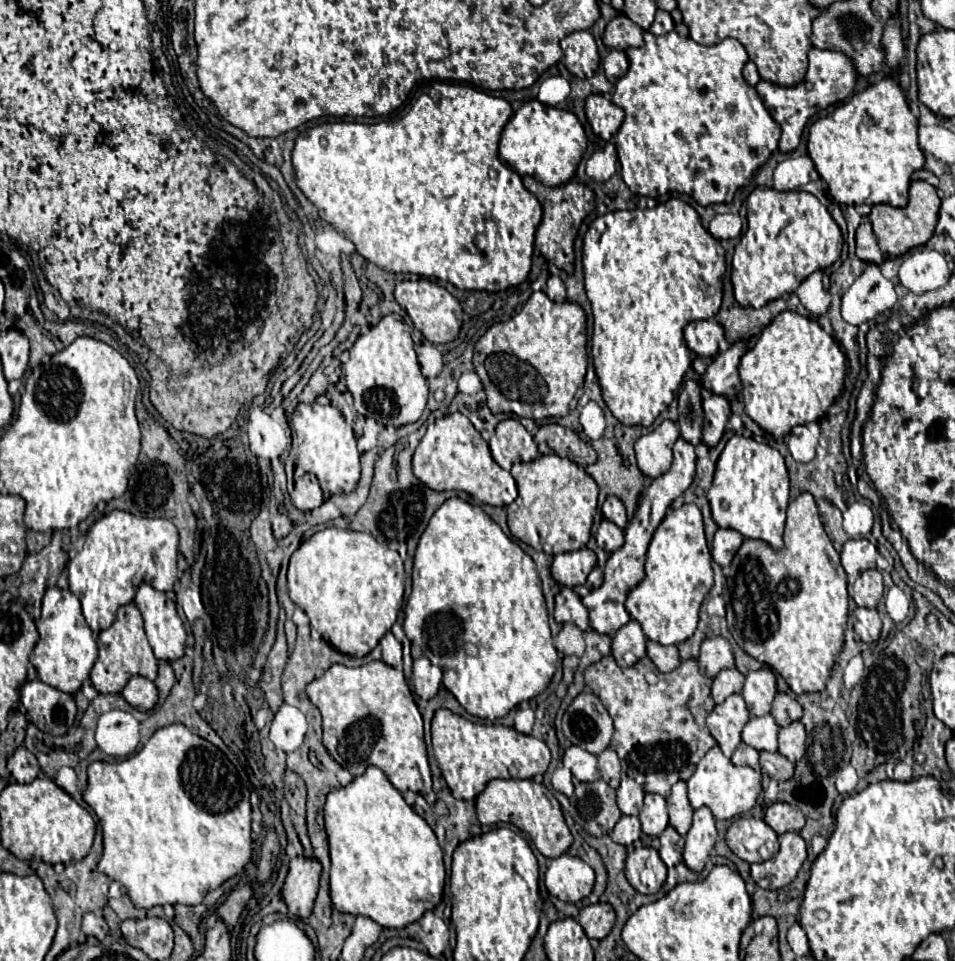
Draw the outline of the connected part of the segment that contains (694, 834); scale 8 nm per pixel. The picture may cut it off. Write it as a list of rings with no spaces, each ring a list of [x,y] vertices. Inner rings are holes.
[[[707,807],[697,809],[693,813],[693,825],[685,837],[685,851],[683,851],[683,861],[691,871],[697,873],[703,871],[705,861],[713,851],[715,839],[717,839],[717,829],[711,809]]]

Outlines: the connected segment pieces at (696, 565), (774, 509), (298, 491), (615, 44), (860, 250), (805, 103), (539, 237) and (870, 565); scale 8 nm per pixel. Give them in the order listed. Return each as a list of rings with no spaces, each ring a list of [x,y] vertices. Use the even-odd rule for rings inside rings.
[[[685,503],[667,513],[657,527],[645,561],[643,581],[627,595],[625,609],[641,625],[643,633],[657,643],[671,645],[689,639],[699,621],[699,607],[713,587],[711,553],[705,541],[703,517],[695,503]]]
[[[733,435],[723,453],[717,459],[717,467],[715,467],[715,479],[713,485],[707,493],[707,499],[711,503],[711,513],[713,519],[719,527],[723,529],[735,529],[739,531],[743,537],[747,539],[761,539],[767,541],[771,547],[781,549],[783,547],[783,527],[785,527],[785,513],[787,513],[787,503],[789,503],[789,475],[787,475],[787,467],[783,461],[783,455],[773,449],[767,443],[757,443],[751,437],[743,437],[743,435]]]
[[[305,473],[295,481],[295,491],[291,493],[291,501],[299,511],[311,511],[323,503],[323,493],[315,475]]]
[[[619,13],[615,19],[607,23],[607,29],[603,33],[603,43],[609,49],[619,49],[619,51],[625,51],[629,47],[641,47],[643,31],[629,17]]]
[[[867,219],[857,229],[857,257],[865,263],[875,263],[875,265],[881,265],[885,261],[885,255],[881,253],[871,223]]]
[[[815,47],[809,51],[809,69],[807,69],[803,83],[799,83],[795,87],[777,87],[777,85],[771,85],[769,81],[759,81],[759,85],[755,89],[757,89],[759,97],[763,99],[765,107],[769,109],[771,117],[781,127],[779,151],[781,153],[795,151],[799,147],[805,123],[821,109],[827,109],[829,105],[849,97],[853,93],[855,81],[857,81],[857,73],[855,73],[851,61],[847,57],[843,57],[843,53],[821,51]]]
[[[523,177],[523,185],[527,191],[531,191],[537,201],[541,203],[543,207],[543,219],[537,227],[537,233],[535,233],[535,247],[541,251],[541,255],[557,265],[559,269],[563,269],[565,273],[573,273],[573,241],[577,237],[577,231],[583,223],[583,219],[589,215],[594,209],[594,193],[593,190],[582,183],[577,181],[569,181],[561,187],[545,187],[543,183],[535,181],[533,177]]]
[[[851,539],[841,549],[841,563],[849,577],[857,577],[867,569],[875,569],[877,557],[877,547],[867,539]]]

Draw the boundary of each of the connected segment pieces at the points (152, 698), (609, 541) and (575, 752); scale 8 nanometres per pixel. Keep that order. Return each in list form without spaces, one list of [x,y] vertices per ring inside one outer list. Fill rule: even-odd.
[[[141,675],[131,677],[121,695],[125,697],[125,701],[131,707],[135,707],[139,711],[151,711],[155,707],[155,703],[157,703],[157,687],[155,687],[155,683],[141,677]]]
[[[603,519],[595,539],[597,539],[601,549],[605,549],[607,553],[613,553],[613,551],[617,551],[623,545],[623,529],[617,527],[613,521]]]
[[[569,747],[563,755],[563,765],[573,773],[575,779],[579,781],[597,781],[599,779],[599,767],[597,767],[597,757],[587,753],[585,749],[579,747]]]

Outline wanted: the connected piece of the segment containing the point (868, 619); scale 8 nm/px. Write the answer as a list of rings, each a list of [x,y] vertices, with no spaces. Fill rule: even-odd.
[[[857,607],[853,615],[855,615],[855,621],[853,621],[855,633],[857,633],[865,643],[877,641],[877,639],[879,639],[879,633],[881,633],[881,617],[879,617],[877,609]]]

